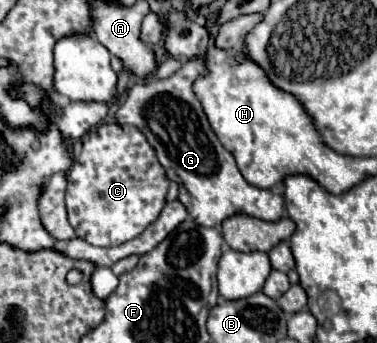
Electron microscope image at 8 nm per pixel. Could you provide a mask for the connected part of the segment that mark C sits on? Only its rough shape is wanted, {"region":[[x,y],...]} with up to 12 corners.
{"region":[[135,126],[91,128],[67,218],[93,246],[137,238],[169,178]]}

